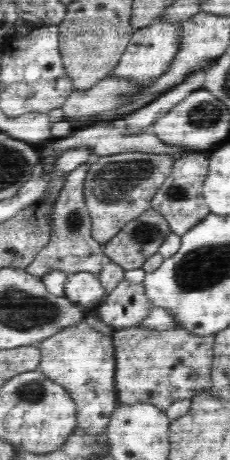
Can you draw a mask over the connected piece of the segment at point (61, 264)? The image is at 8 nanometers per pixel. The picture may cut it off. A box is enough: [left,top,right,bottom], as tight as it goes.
[25,163,106,278]

